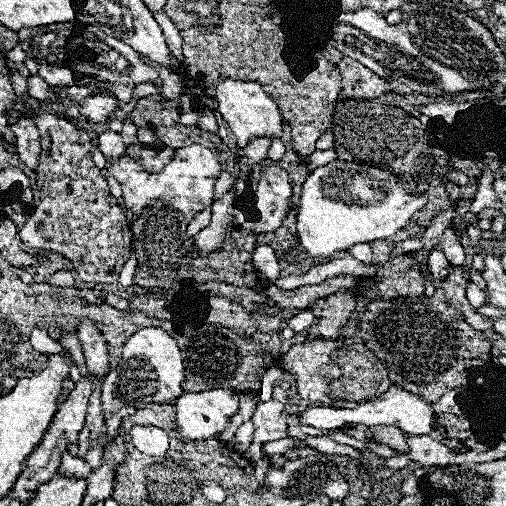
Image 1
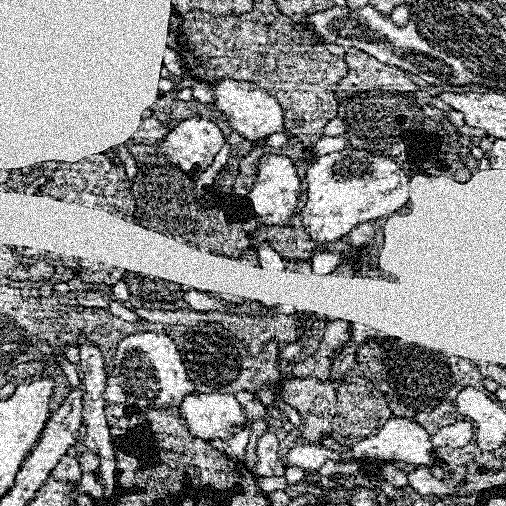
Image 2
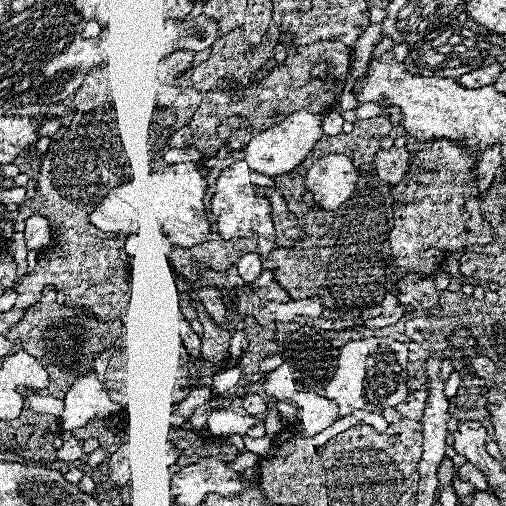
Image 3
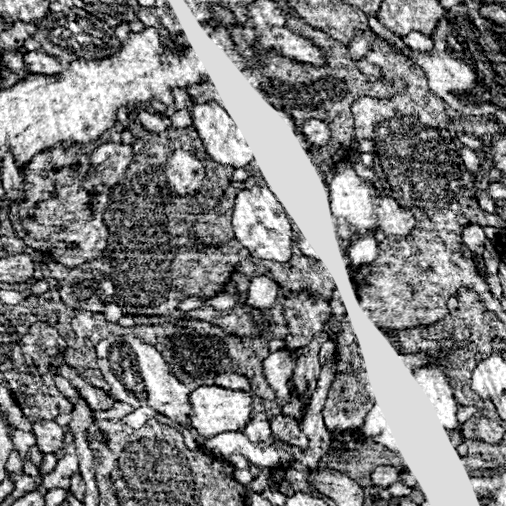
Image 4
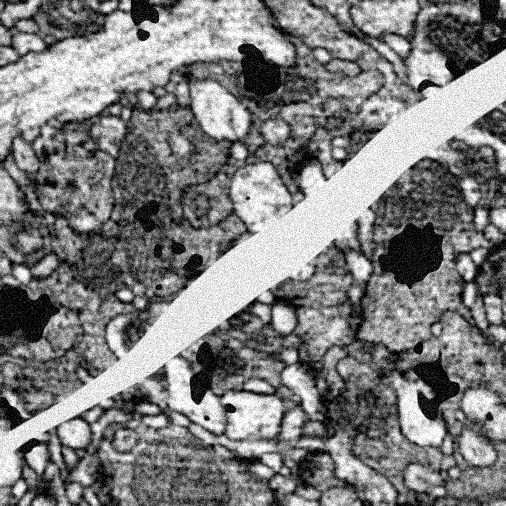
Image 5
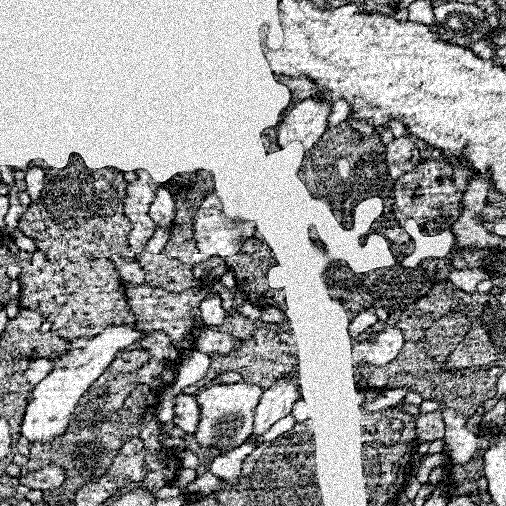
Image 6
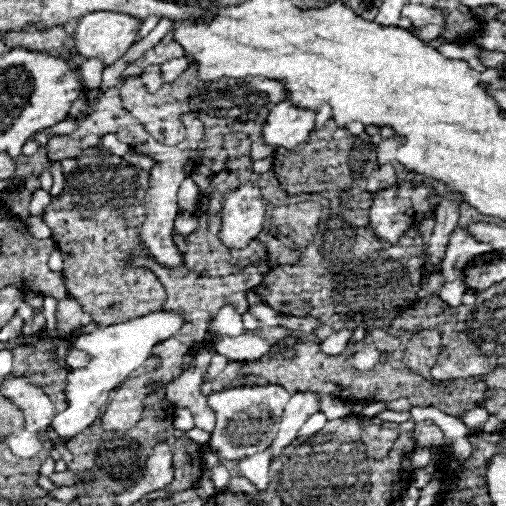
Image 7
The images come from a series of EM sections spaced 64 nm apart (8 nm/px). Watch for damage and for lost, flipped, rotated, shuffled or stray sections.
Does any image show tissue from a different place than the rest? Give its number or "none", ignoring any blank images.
none

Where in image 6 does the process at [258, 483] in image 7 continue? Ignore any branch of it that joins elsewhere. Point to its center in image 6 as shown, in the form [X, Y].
[227, 467]

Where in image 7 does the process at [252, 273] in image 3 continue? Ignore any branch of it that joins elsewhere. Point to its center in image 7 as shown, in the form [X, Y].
[227, 322]

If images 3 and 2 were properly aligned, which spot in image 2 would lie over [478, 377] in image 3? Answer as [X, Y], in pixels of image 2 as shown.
[48, 375]

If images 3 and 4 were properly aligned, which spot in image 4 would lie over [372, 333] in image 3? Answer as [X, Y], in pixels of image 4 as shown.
[127, 329]

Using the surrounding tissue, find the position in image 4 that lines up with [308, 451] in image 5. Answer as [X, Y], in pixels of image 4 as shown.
[278, 455]

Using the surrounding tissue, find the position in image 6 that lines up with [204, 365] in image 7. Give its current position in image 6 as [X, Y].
[188, 362]

